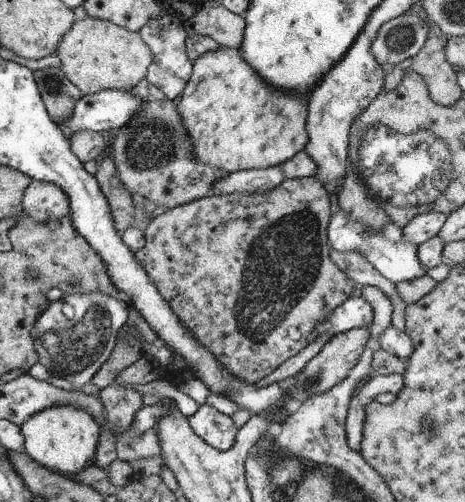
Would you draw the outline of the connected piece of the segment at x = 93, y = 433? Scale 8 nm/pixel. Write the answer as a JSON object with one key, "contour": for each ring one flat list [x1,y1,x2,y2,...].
{"contour":[[62,404,44,408,42,412,28,417,20,427,24,434,25,452,48,470,56,470,64,477,71,477,94,465,101,429,86,410]]}

